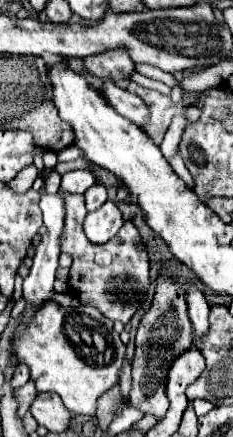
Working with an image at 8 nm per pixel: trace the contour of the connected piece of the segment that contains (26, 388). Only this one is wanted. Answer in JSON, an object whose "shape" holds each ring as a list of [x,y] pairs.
{"shape":[[[32,380],[28,384],[24,384],[22,388],[16,390],[16,400],[18,400],[18,412],[20,412],[20,416],[24,416],[30,410],[30,406],[32,406],[32,402],[34,402],[36,396],[38,396],[38,390],[34,388]]]}

